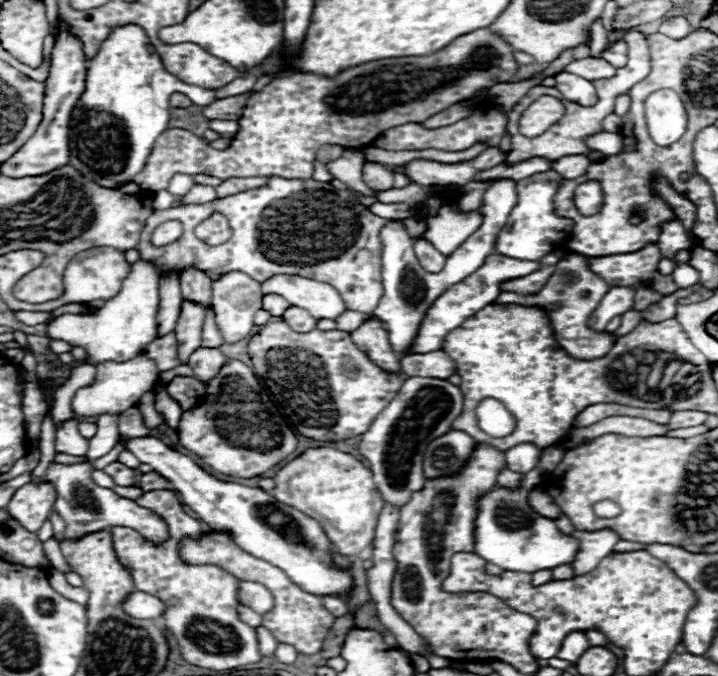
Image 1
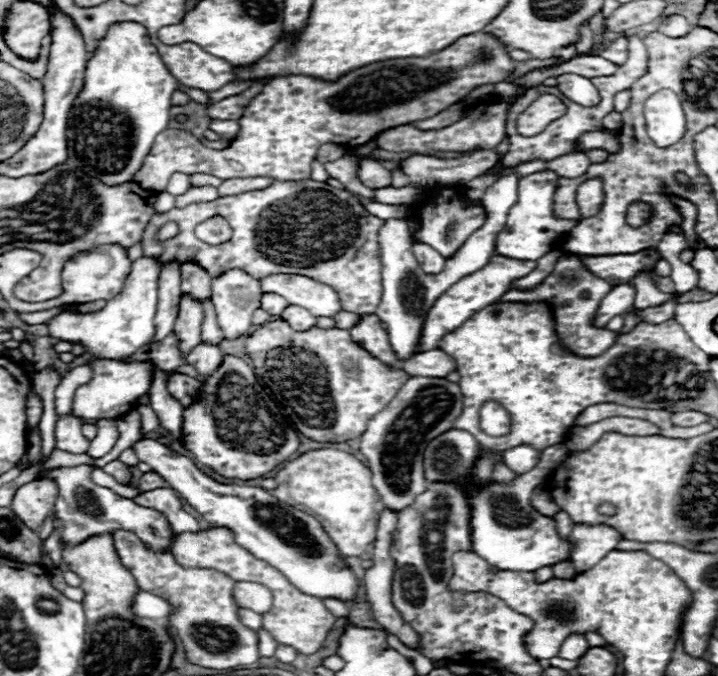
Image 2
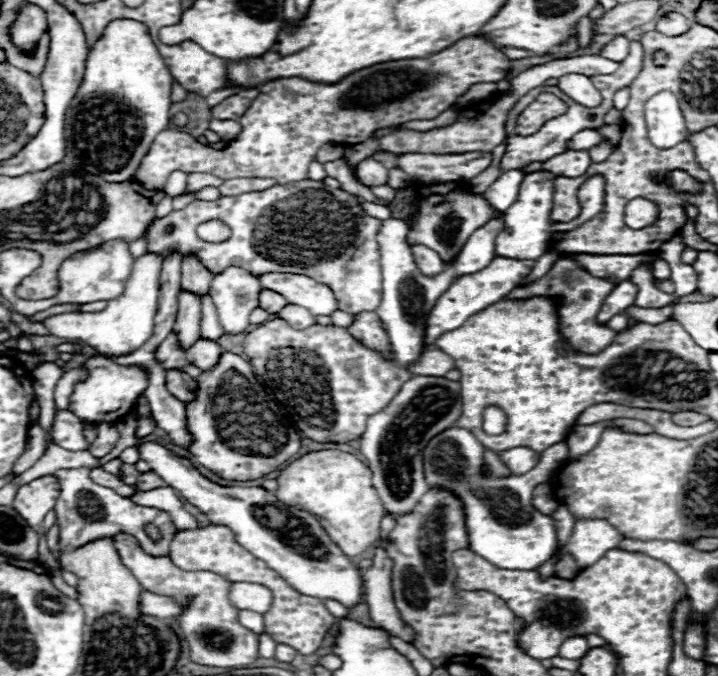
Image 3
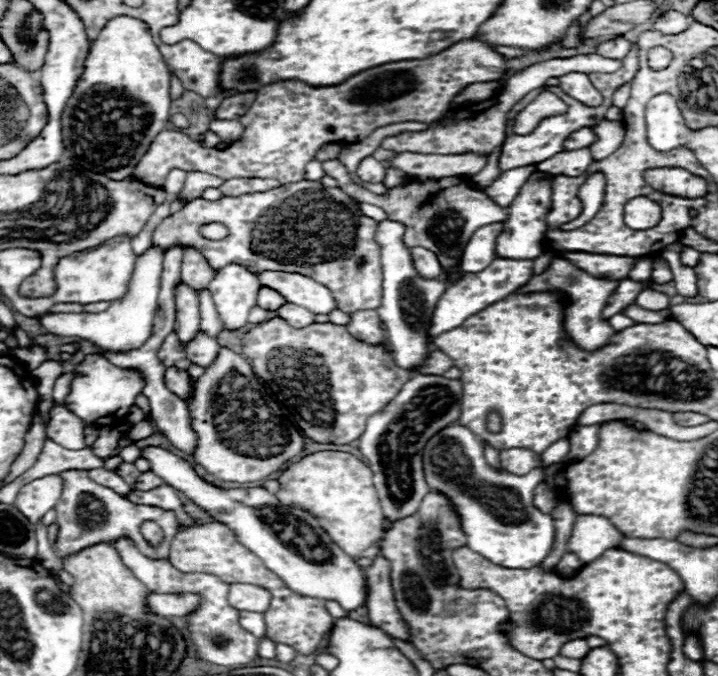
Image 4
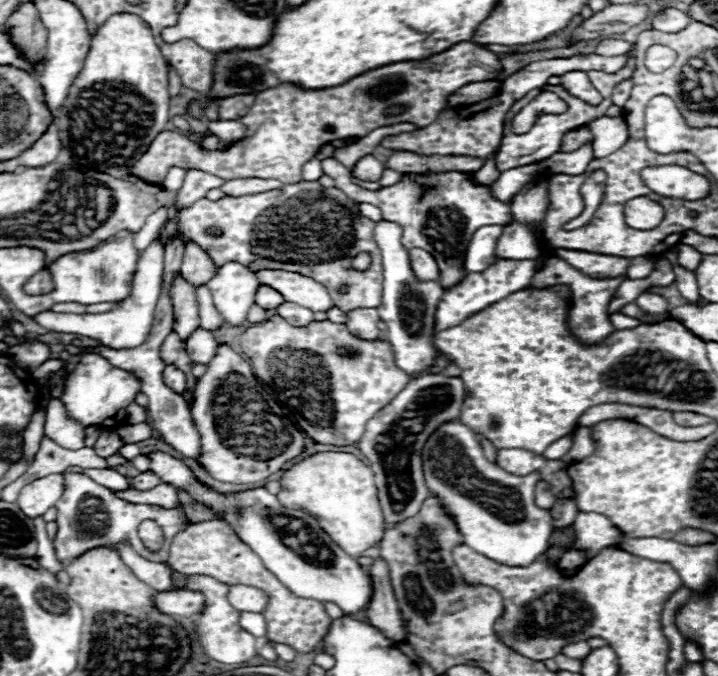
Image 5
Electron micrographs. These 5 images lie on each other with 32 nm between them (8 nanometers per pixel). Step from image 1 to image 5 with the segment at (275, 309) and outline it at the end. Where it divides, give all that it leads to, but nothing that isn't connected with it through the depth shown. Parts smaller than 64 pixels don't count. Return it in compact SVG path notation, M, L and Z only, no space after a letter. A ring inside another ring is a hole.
M260 286L256 292L256 304L264 310L274 310L280 304L284 304L284 298L274 290L274 288L264 288Z

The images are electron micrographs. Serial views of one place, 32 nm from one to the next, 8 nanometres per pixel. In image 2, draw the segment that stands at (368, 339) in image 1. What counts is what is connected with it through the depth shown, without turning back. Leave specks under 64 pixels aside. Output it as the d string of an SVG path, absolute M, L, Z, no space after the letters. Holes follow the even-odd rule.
M366 314L356 328L350 330L350 336L354 342L358 342L364 350L368 350L374 358L378 358L382 364L390 368L400 368L398 356L392 352L388 334L384 332L380 320L376 314Z

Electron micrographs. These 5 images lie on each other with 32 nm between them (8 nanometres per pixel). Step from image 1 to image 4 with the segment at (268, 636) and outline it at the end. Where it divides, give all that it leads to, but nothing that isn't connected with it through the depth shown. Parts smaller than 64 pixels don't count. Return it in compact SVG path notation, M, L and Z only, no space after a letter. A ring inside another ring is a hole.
M268 636L260 638L260 648L258 648L258 652L260 652L262 658L274 658L274 656L276 656L274 650L276 650L276 642L272 642Z

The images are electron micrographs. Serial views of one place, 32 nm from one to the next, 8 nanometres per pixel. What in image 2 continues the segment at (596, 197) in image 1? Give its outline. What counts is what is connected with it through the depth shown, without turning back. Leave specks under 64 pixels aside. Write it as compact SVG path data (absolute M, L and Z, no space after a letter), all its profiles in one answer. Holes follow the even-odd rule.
M600 178L586 180L584 184L580 184L576 190L576 204L580 208L580 216L588 218L588 216L598 214L604 200L602 196L604 196L604 190L602 190Z

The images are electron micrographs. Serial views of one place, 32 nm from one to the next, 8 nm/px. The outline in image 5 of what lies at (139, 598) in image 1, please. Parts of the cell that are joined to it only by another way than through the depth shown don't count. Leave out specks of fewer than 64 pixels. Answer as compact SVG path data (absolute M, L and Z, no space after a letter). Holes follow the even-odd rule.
M164 592L154 596L154 604L158 612L166 616L178 616L178 618L190 618L196 616L204 606L204 596L200 592Z

